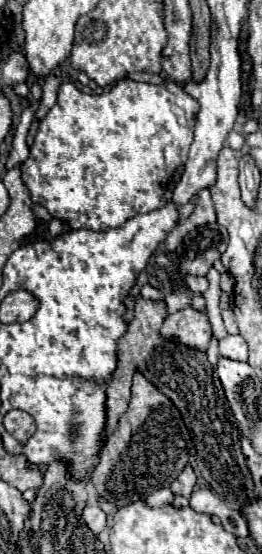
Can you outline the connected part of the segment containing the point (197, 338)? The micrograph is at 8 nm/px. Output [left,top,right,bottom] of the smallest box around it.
[162,306,212,350]

